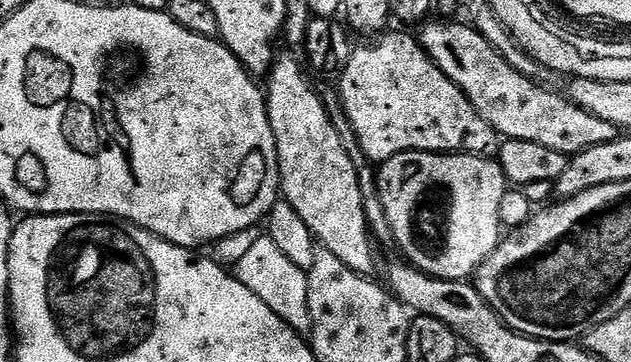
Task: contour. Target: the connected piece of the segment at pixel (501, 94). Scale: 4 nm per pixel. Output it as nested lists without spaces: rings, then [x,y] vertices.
[[[443,19],[428,20],[418,30],[417,40],[430,55],[431,62],[449,80],[457,83],[457,87],[461,87],[477,115],[481,115],[481,119],[485,119],[500,138],[525,139],[568,155],[583,153],[589,147],[615,140],[615,126],[605,123],[605,119],[597,119],[597,115],[589,115],[589,111],[568,101],[562,92],[550,93],[550,88],[525,79],[521,71],[513,71],[513,67],[509,67],[509,63],[505,63],[499,52],[489,47],[489,43],[485,43],[470,24],[451,24],[455,23]]]

